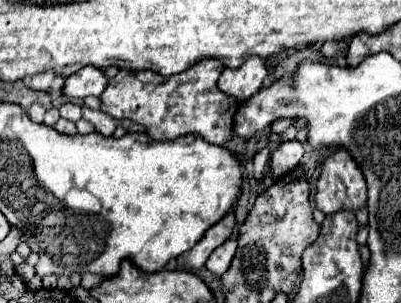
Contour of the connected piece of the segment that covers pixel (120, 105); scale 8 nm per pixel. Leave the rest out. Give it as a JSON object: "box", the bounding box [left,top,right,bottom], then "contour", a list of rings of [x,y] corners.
{"box":[101,60,239,146],"contour":[[[201,60],[181,74],[163,78],[161,84],[157,84],[157,74],[151,70],[119,70],[119,74],[109,80],[105,92],[101,94],[101,112],[113,116],[115,120],[127,118],[143,124],[153,140],[177,140],[187,134],[199,134],[209,144],[223,146],[235,136],[233,116],[239,104],[231,98],[229,112],[229,98],[217,88],[217,78],[221,70],[221,60]]]}

